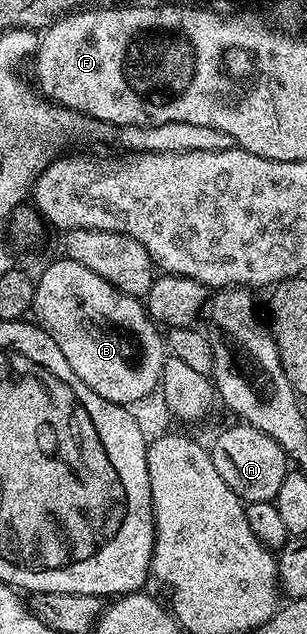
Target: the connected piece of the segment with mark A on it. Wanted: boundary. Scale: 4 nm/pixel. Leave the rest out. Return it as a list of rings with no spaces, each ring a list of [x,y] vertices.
[[[235,424],[222,430],[210,444],[214,468],[218,475],[222,475],[222,479],[226,479],[226,487],[239,495],[241,501],[275,502],[278,487],[282,487],[282,479],[290,471],[288,454],[277,441],[270,439],[270,435],[258,431],[252,425]]]

